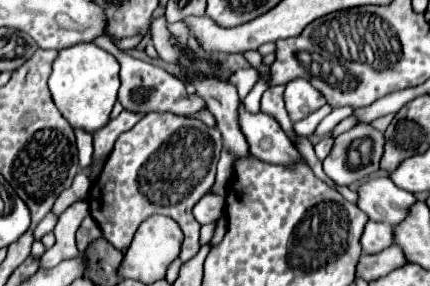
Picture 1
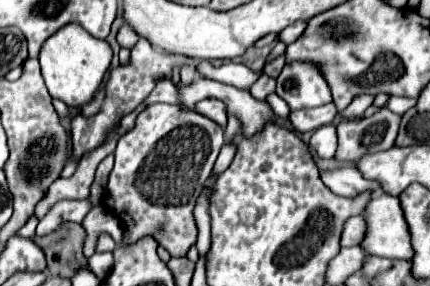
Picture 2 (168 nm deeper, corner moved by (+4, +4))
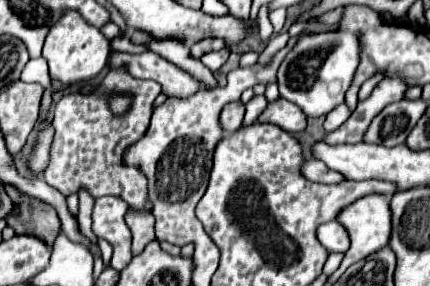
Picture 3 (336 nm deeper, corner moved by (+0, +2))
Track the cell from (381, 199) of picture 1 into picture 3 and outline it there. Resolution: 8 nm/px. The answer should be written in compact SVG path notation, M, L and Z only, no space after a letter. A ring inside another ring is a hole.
M304 160L300 168L302 176L310 182L322 182L322 184L338 184L342 180L342 174L328 170L320 160Z

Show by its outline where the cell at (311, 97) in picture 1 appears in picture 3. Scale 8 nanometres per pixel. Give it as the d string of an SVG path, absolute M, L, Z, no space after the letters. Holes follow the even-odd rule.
M328 30L328 32L320 32L320 34L310 34L310 36L302 36L298 38L298 42L294 44L294 48L286 54L284 62L278 68L278 88L280 88L280 96L294 102L306 116L326 116L334 106L344 102L344 94L352 84L352 78L356 74L358 68L358 58L360 58L360 36L354 32L346 32L346 30ZM324 52L324 60L318 68L312 68L308 62L312 56Z

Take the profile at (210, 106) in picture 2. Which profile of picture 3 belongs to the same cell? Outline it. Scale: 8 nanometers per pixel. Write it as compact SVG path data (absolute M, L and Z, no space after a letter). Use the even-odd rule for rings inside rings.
M230 102L222 108L222 114L220 114L220 126L228 132L234 132L242 126L242 120L244 120L244 104L242 102Z

